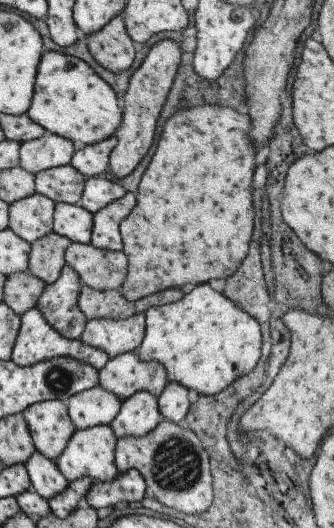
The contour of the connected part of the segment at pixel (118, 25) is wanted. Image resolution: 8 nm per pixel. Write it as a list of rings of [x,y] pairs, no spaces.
[[[121,16],[113,17],[102,29],[88,34],[87,36],[84,36],[84,38],[88,49],[95,57],[95,60],[111,72],[121,72],[132,65],[137,52],[136,44],[128,35],[125,28],[124,18]]]

